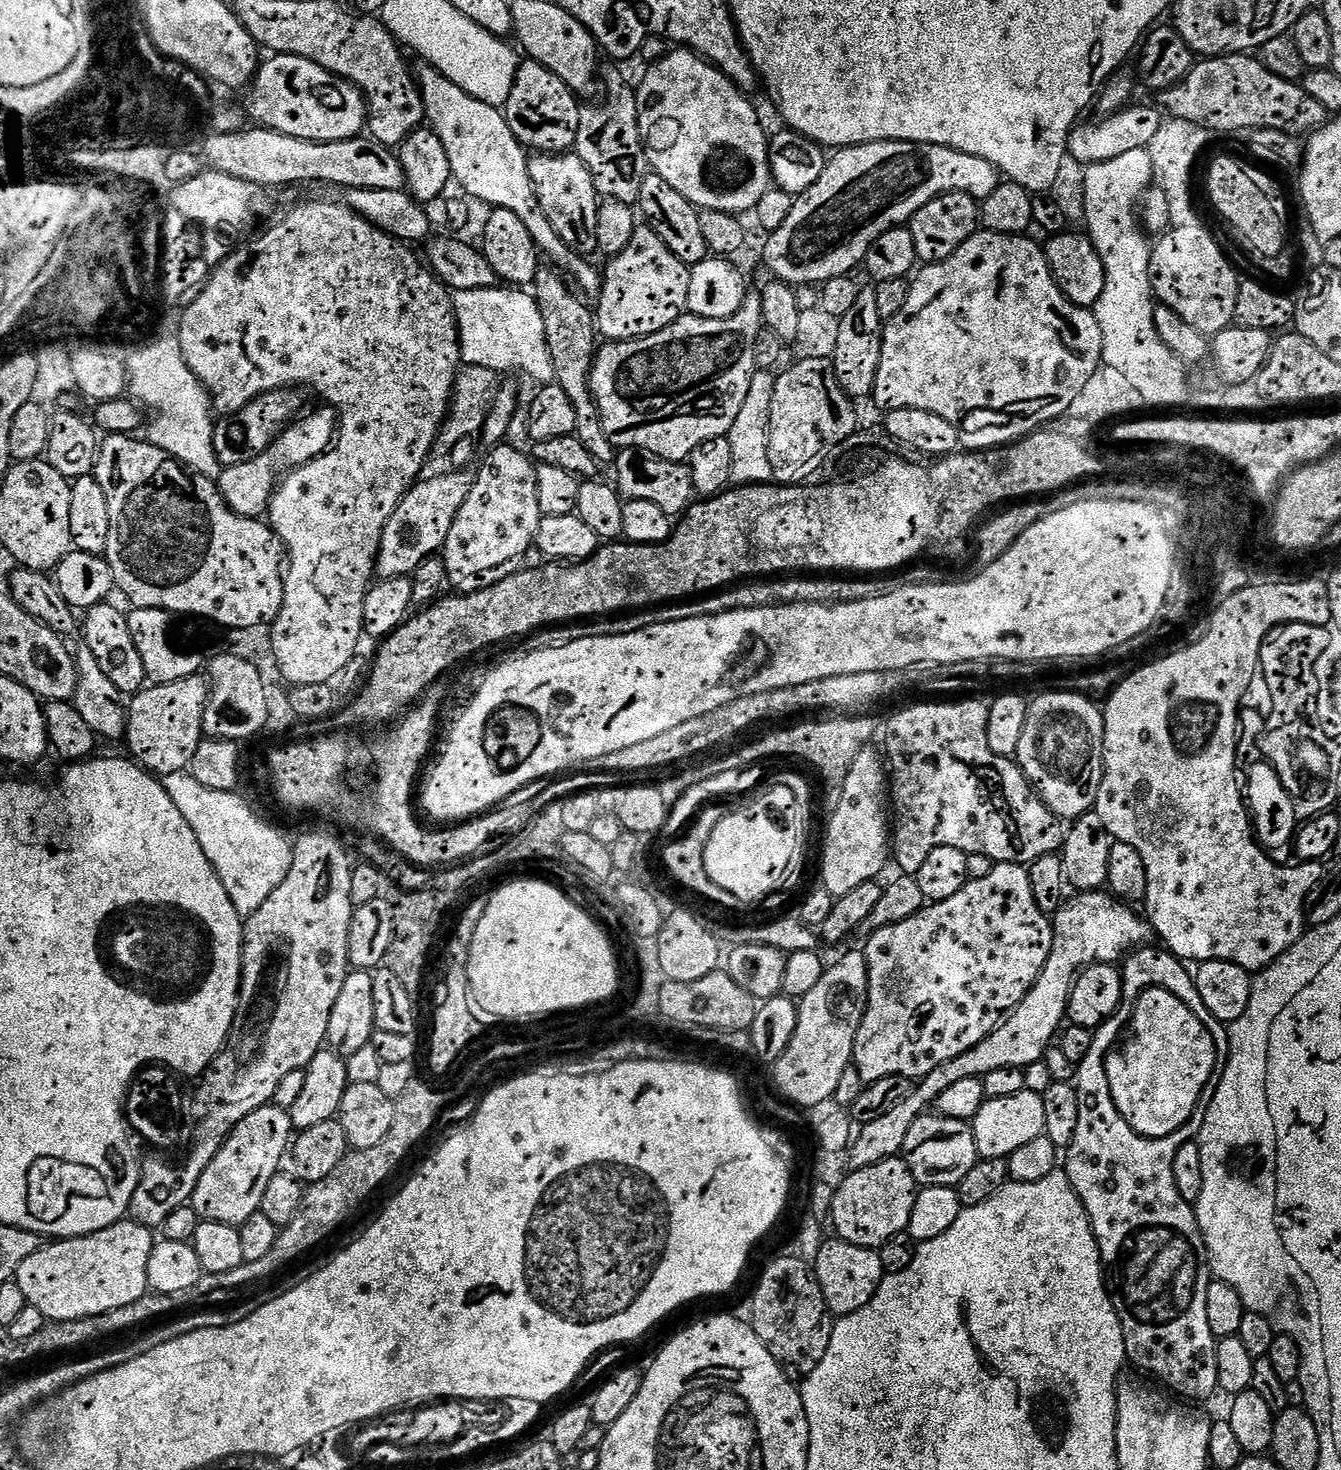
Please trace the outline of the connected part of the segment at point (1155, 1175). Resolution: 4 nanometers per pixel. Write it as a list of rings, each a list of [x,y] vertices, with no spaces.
[[[1088,1108],[1088,1116],[1078,1116],[1078,1130],[1074,1130],[1072,1145],[1066,1150],[1066,1171],[1072,1188],[1084,1204],[1088,1219],[1092,1221],[1093,1232],[1116,1232],[1119,1238],[1128,1238],[1128,1228],[1136,1228],[1136,1224],[1164,1224],[1164,1228],[1170,1228],[1172,1222],[1197,1218],[1197,1209],[1189,1201],[1189,1205],[1184,1201],[1176,1185],[1176,1155],[1193,1136],[1193,1130],[1188,1129],[1157,1140],[1143,1141],[1124,1128],[1124,1120],[1116,1120],[1116,1112],[1112,1112],[1112,1108],[1108,1108],[1108,1116],[1104,1116],[1104,1120],[1096,1120],[1096,1116],[1092,1116],[1092,1108]]]

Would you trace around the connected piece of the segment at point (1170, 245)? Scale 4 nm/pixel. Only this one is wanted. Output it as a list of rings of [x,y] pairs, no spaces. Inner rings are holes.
[[[1200,223],[1191,228],[1165,231],[1152,244],[1150,282],[1152,295],[1161,305],[1176,311],[1194,330],[1212,338],[1233,327],[1241,277],[1236,276],[1220,244]]]

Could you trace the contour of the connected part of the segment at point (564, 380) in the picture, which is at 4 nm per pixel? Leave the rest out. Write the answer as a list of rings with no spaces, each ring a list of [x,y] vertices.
[[[541,266],[536,271],[534,281],[534,297],[540,304],[541,316],[545,320],[545,337],[550,358],[553,359],[555,383],[566,390],[566,398],[570,398],[570,403],[574,405],[574,435],[597,462],[611,465],[615,461],[617,449],[610,439],[605,417],[598,410],[592,393],[592,361],[596,359],[598,351],[598,329],[594,323],[594,312],[589,305],[587,308],[580,301],[581,293],[571,283],[568,285],[563,275],[565,273],[559,267]]]

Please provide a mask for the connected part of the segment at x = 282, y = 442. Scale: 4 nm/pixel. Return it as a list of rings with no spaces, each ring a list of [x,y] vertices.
[[[321,405],[320,409],[310,413],[299,425],[296,423],[291,423],[274,443],[255,459],[223,469],[216,486],[236,515],[252,519],[259,519],[265,515],[275,491],[276,478],[325,454],[335,441],[338,414],[331,405]]]

